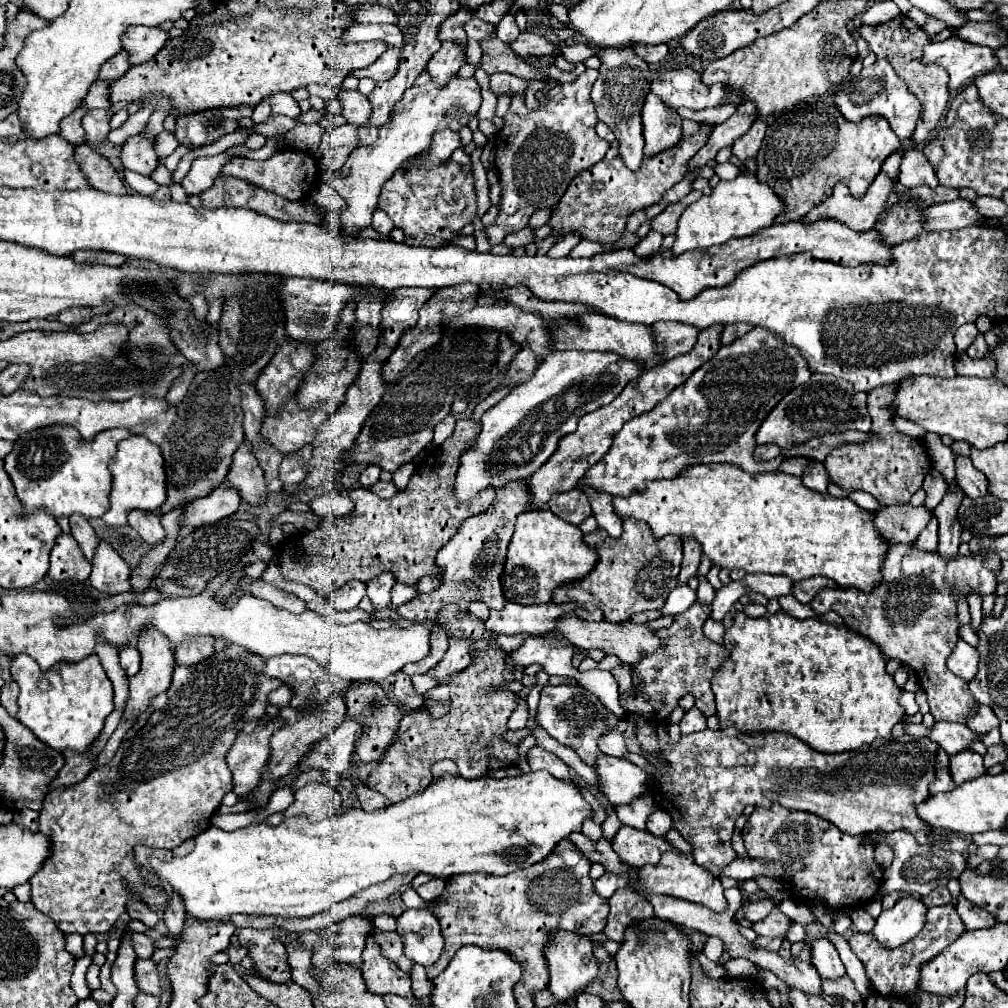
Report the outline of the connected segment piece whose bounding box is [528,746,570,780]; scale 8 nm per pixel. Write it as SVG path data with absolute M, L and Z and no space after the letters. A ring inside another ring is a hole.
M540 746L528 750L528 764L532 770L548 770L558 780L570 780L570 768L552 752L546 752Z

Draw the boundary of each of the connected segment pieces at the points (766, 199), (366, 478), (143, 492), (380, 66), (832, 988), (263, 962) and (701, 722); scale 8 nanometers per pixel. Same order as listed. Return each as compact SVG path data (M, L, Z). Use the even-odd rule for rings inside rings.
M742 172L730 182L720 182L710 196L702 196L698 202L690 204L678 220L676 242L672 254L684 254L688 250L704 250L714 244L724 244L730 238L742 238L768 228L774 218L782 212L784 202L772 192L770 186L756 182L756 176Z
M368 466L368 468L360 474L360 478L358 478L360 486L364 486L364 488L372 488L372 486L378 482L380 472L382 472L382 470L380 470L378 466Z
M130 436L118 444L118 452L110 462L110 472L112 472L112 492L110 492L110 508L102 516L102 522L120 528L128 526L128 512L130 510L148 510L156 512L164 500L166 500L166 490L164 490L164 458L160 454L158 446L152 446L148 438L144 436Z
M388 48L374 64L370 64L368 68L360 68L354 70L352 76L360 78L370 78L374 82L386 82L388 78L392 78L392 74L396 72L396 62L398 62L398 48Z
M848 976L840 978L840 982L824 980L824 994L826 996L844 996L846 1000L850 1000L854 1004L862 1002L862 996L858 994L858 990L854 988L854 984L852 984L852 980Z
M242 928L238 938L248 948L250 958L254 960L254 968L258 970L260 976L264 976L270 982L292 980L288 966L288 952L272 930Z
M692 708L690 712L686 712L682 722L680 722L680 732L686 734L686 736L694 734L694 732L700 732L704 728L706 728L706 718L698 708Z

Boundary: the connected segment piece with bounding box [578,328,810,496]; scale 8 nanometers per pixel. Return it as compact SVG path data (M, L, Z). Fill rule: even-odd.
M752 328L748 334L738 338L728 346L720 346L720 350L710 358L704 366L700 366L684 384L680 384L668 398L648 414L632 418L624 424L624 428L616 434L608 454L592 466L580 480L578 488L590 486L600 492L628 496L638 488L644 488L646 480L656 478L674 478L692 464L716 464L728 462L744 472L776 472L778 466L784 462L784 456L778 456L770 462L756 462L754 452L754 434L764 420L764 416L796 386L810 380L810 370L800 356L800 352L792 346L786 346L768 330Z

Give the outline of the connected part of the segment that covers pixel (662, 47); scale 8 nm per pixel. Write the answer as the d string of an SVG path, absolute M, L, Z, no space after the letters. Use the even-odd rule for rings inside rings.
M665 43L657 44L657 45L646 45L646 54L642 56L648 64L658 64L666 58L668 54L668 45Z

